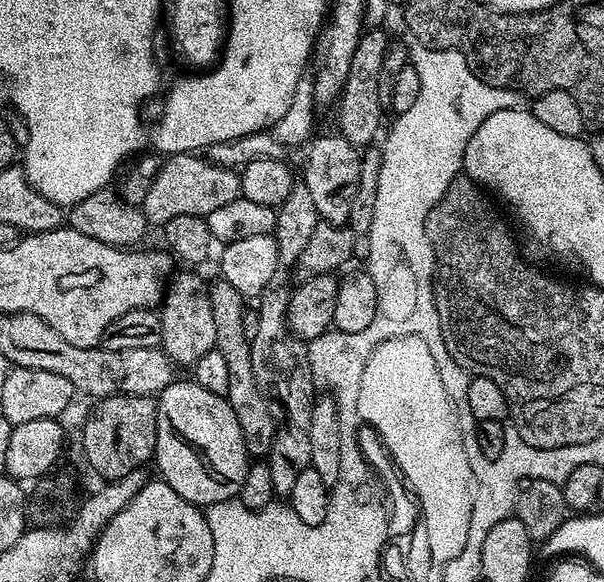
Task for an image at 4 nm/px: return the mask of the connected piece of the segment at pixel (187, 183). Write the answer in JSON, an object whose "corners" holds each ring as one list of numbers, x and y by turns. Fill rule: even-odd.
{"corners":[[197,153,170,155,162,162,147,197,141,202,146,224,164,225,171,217,210,215,241,195,241,176,232,167,220,167]]}

